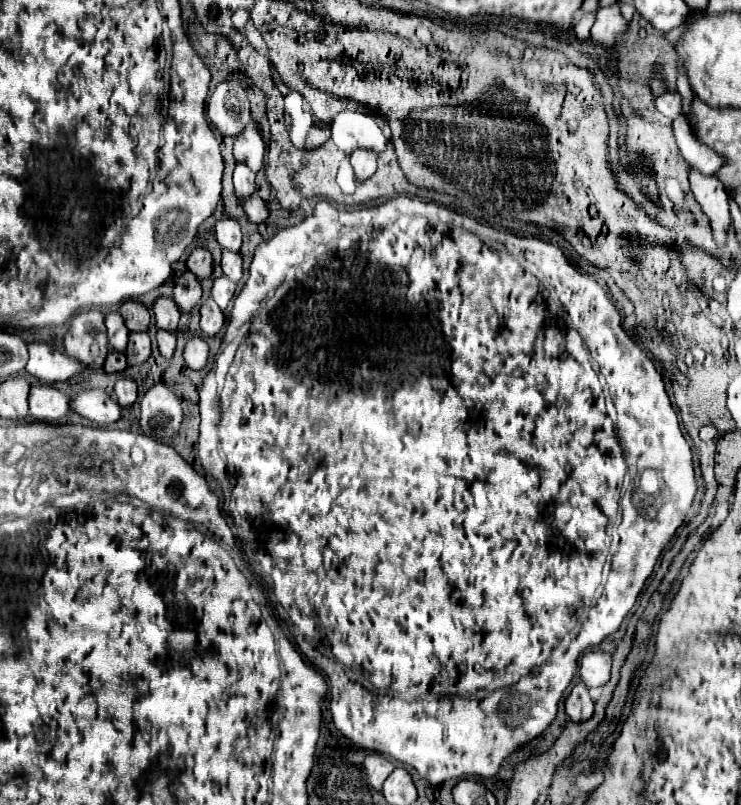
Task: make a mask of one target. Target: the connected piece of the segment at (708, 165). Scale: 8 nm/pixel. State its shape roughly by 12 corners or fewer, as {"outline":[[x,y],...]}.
{"outline":[[683,115],[673,121],[681,155],[699,173],[715,175],[725,159],[695,139]]}

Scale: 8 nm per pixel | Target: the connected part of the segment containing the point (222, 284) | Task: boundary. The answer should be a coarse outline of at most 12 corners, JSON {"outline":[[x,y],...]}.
{"outline":[[225,275],[213,281],[215,303],[225,311],[235,285]]}

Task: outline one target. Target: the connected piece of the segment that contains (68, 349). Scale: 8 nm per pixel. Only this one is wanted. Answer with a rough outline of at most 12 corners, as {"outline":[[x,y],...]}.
{"outline":[[77,313],[65,353],[101,371],[107,351],[103,313]]}

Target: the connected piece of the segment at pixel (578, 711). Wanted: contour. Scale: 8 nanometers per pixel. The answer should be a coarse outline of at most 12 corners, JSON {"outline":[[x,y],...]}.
{"outline":[[583,683],[565,699],[571,721],[587,721],[593,715],[593,699]]}

